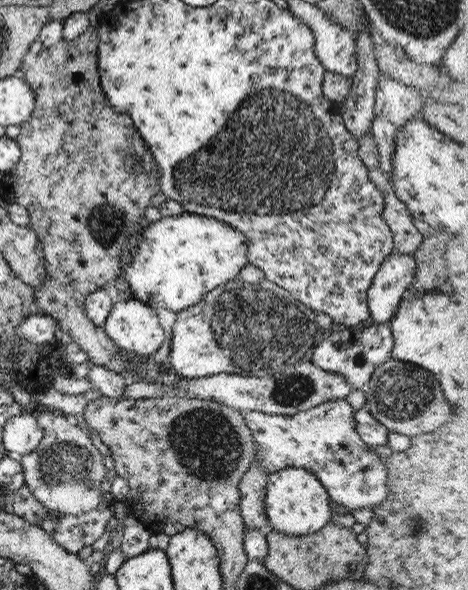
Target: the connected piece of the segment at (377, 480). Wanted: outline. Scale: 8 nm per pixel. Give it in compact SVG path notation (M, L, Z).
M342 398L290 415L270 415L258 410L242 414L256 445L256 457L261 459L266 473L284 468L306 469L318 478L329 501L346 508L350 514L353 509L372 509L388 497L386 468L356 433L353 411Z

